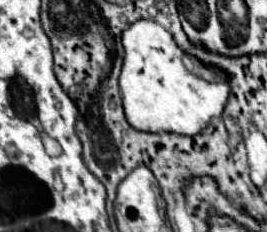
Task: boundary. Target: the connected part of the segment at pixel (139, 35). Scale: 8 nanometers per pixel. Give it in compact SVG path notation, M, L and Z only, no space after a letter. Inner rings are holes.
M140 19L132 23L124 33L122 33L122 47L124 47L124 63L120 71L120 93L122 93L122 103L124 103L124 113L128 123L146 133L176 133L176 135L196 135L204 127L210 125L212 119L220 117L224 111L224 105L230 95L230 85L226 81L218 83L206 83L194 75L190 75L184 65L182 57L184 51L174 43L172 35L158 25L152 19Z

